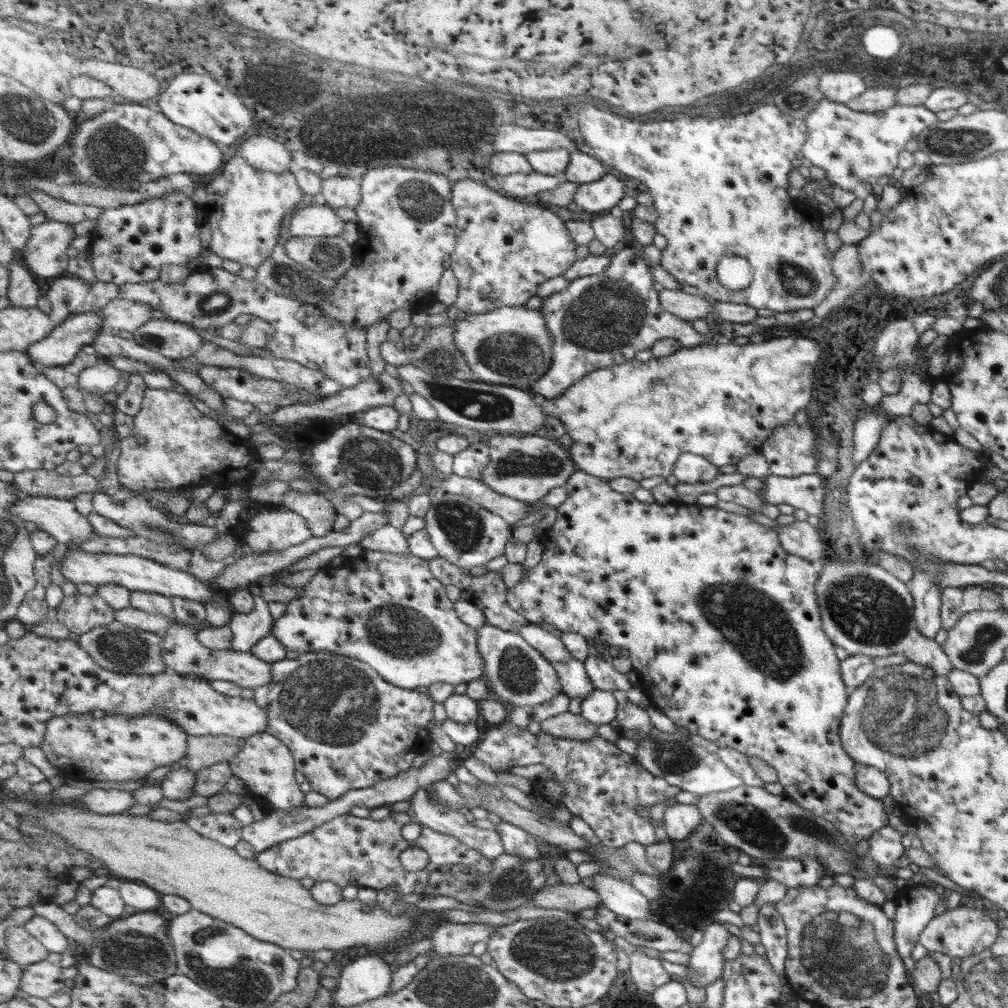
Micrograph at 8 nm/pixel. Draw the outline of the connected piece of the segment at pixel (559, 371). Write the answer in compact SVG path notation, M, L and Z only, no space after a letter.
M624 247L613 258L612 267L605 273L595 276L578 278L571 282L567 290L558 292L552 297L543 299L542 312L547 319L548 327L556 339L554 344L555 364L547 376L530 388L544 399L556 399L570 387L575 387L580 380L591 375L592 372L604 368L615 367L615 364L624 364L633 361L638 352L651 350L658 340L676 338L684 347L696 348L700 344L708 344L711 335L700 332L692 321L680 319L667 312L660 301L661 292L654 288L656 280L652 276L651 268L646 261L638 257L631 247Z

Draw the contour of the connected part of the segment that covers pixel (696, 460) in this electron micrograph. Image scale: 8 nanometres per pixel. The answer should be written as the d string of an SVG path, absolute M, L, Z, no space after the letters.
M685 452L676 463L674 474L678 476L680 482L690 484L700 484L700 482L710 482L714 480L720 470L714 466L708 458Z

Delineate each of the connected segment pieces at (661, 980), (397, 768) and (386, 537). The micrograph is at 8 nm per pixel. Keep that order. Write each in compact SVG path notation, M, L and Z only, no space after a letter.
M631 953L632 970L630 977L633 982L648 993L656 993L660 986L670 984L674 976L664 968L661 960L646 955L646 953Z
M310 652L303 653L296 659L286 658L280 662L272 663L274 682L268 686L255 689L256 702L269 713L271 722L269 732L282 740L294 753L298 770L302 772L310 783L313 791L325 795L330 800L341 798L348 792L357 789L371 788L384 780L392 779L402 775L413 768L412 763L418 756L424 755L431 750L433 741L428 726L434 716L434 704L436 700L429 693L419 692L417 689L402 688L400 685L388 682L371 664L362 662L358 658L332 654L332 652Z
M386 524L382 529L372 532L364 537L360 542L363 550L368 551L388 551L393 553L408 553L410 551L410 538L404 534L402 529L396 528L392 524Z

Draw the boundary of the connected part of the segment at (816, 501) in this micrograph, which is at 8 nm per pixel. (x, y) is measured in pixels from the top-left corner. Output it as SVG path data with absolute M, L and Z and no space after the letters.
M818 472L814 474L800 475L795 477L776 476L768 474L765 480L765 487L762 488L762 493L759 494L764 502L770 504L790 504L794 508L805 510L808 515L822 517L822 504L824 500L824 492L827 481L822 479Z

